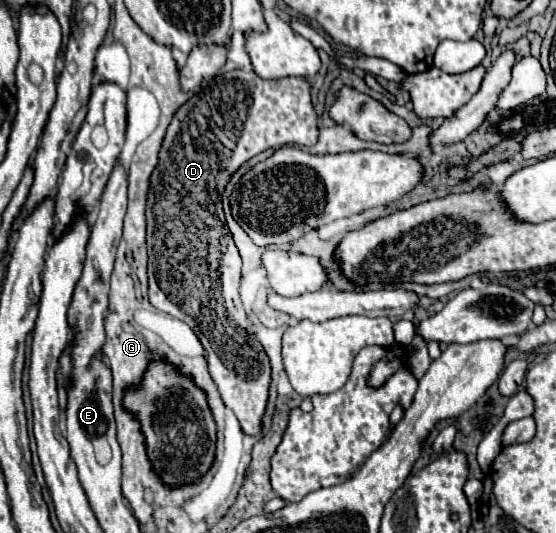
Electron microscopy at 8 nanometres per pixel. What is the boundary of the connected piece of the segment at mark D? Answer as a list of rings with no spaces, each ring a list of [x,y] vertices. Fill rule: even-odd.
[[[236,69],[216,75],[176,111],[160,149],[160,163],[152,173],[146,207],[150,303],[158,311],[168,313],[194,329],[208,351],[208,369],[224,403],[234,411],[240,427],[248,435],[260,433],[260,419],[266,409],[270,387],[270,361],[250,331],[246,311],[238,297],[242,261],[232,241],[232,233],[224,223],[220,195],[228,183],[228,175],[232,175],[250,157],[282,145],[310,147],[316,145],[316,141],[316,111],[310,101],[310,85],[302,77],[266,81],[254,75],[254,71]]]

